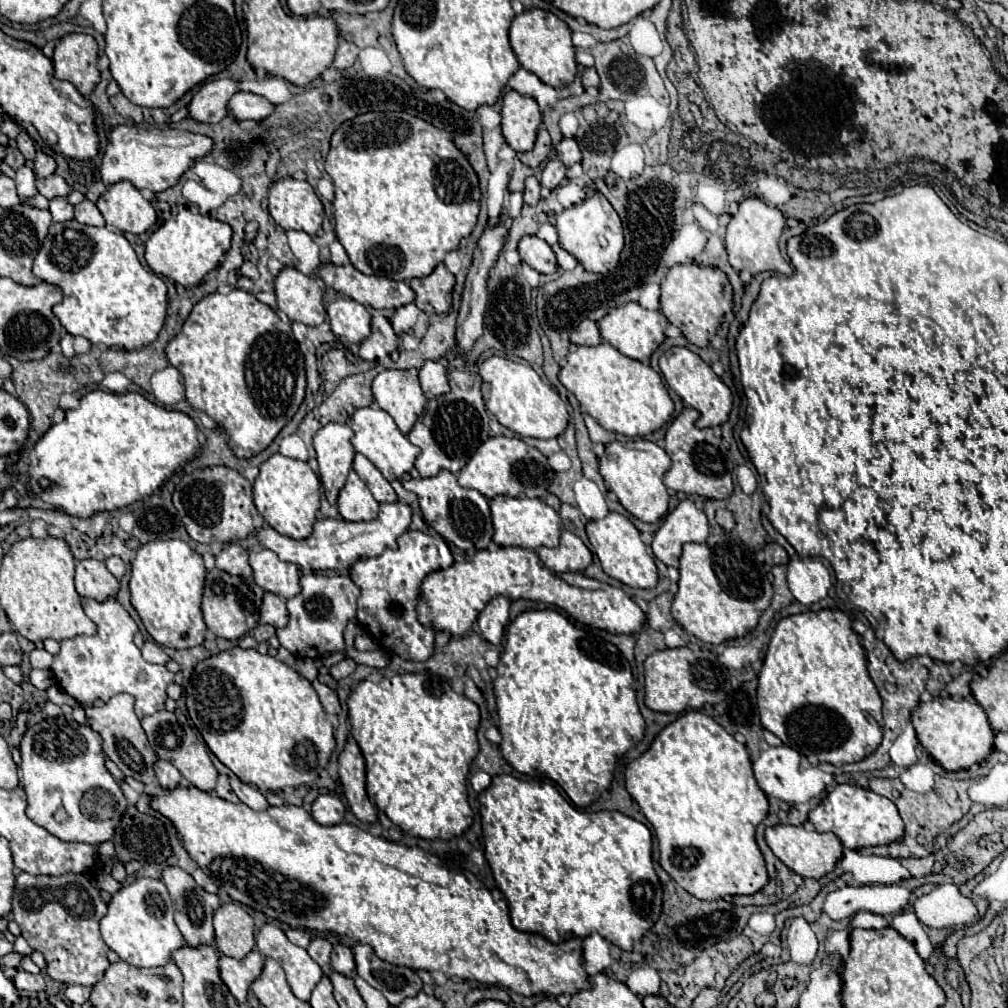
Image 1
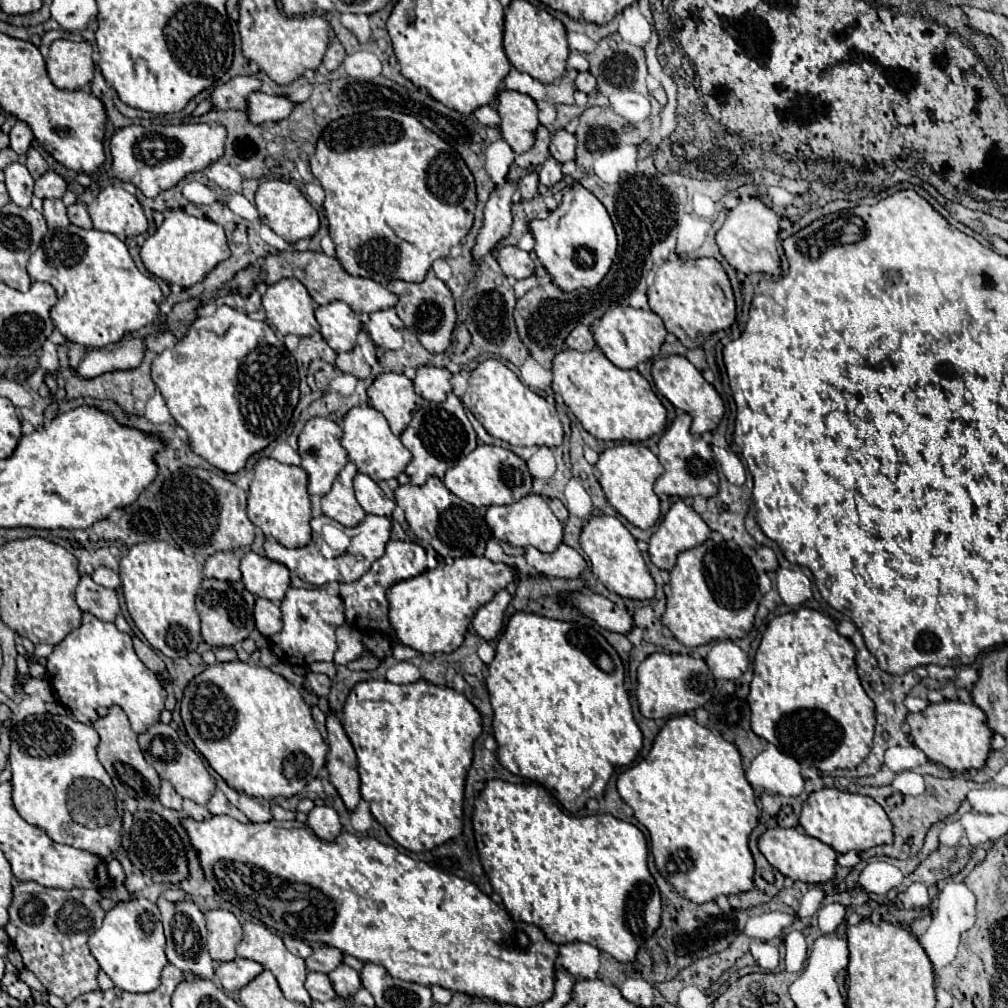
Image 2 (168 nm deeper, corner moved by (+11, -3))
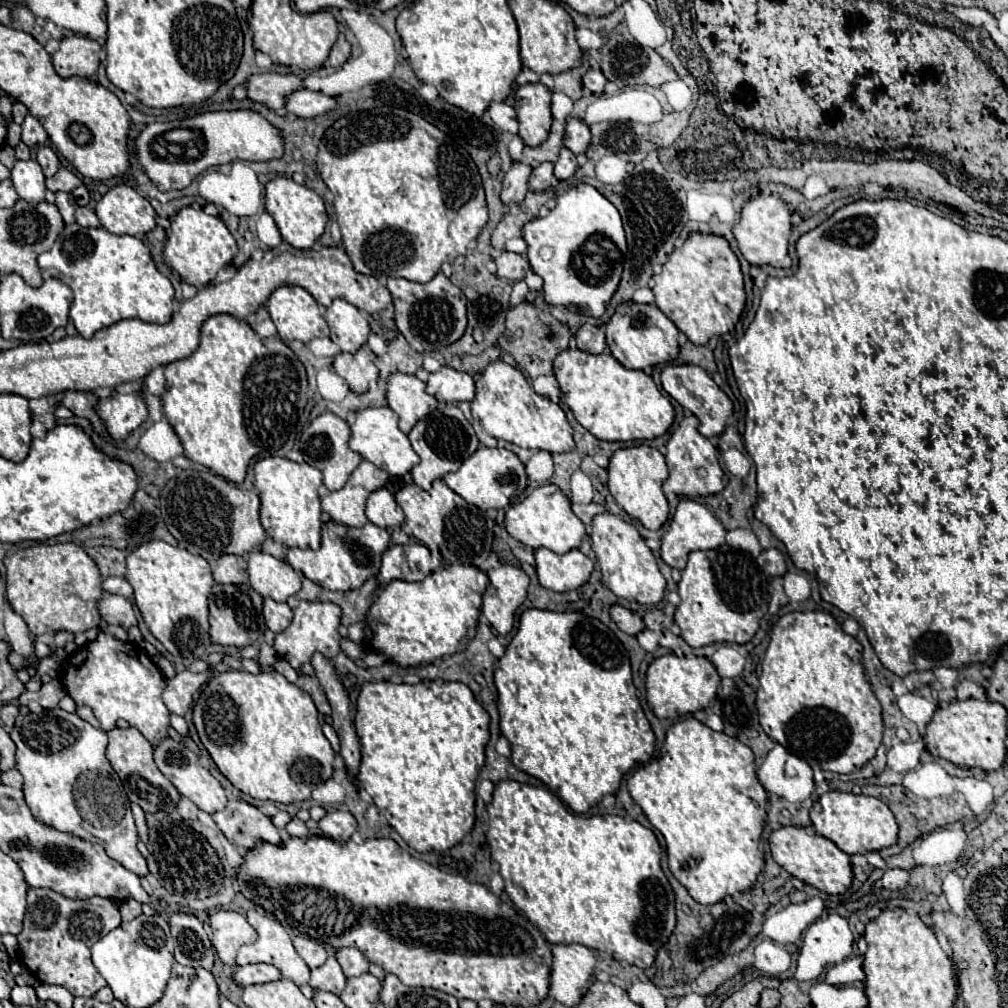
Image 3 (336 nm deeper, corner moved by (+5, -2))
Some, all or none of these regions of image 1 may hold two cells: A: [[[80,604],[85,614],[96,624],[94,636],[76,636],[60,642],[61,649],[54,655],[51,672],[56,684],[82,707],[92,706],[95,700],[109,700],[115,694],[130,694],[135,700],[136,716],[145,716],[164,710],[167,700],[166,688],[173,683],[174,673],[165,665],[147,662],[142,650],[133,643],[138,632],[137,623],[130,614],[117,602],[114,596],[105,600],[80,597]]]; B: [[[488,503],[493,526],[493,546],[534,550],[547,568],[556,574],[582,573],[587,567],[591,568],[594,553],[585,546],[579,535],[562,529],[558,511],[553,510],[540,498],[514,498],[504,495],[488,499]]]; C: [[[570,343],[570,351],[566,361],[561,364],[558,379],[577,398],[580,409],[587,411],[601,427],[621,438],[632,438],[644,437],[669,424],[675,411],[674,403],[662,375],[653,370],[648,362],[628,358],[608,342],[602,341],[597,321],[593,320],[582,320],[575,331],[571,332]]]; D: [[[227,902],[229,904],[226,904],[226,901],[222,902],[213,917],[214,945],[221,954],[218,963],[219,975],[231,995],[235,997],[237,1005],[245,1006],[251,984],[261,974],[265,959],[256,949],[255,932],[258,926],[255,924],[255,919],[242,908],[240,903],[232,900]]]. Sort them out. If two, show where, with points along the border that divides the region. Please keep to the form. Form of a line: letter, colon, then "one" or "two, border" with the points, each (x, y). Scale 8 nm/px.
A: one
B: two, border (562, 529), (559, 532), (559, 541), (556, 546), (539, 546), (535, 550)
C: two, border (602, 341), (591, 346), (578, 344), (571, 346)
D: two, border (255, 949), (251, 949), (242, 958), (221, 954)

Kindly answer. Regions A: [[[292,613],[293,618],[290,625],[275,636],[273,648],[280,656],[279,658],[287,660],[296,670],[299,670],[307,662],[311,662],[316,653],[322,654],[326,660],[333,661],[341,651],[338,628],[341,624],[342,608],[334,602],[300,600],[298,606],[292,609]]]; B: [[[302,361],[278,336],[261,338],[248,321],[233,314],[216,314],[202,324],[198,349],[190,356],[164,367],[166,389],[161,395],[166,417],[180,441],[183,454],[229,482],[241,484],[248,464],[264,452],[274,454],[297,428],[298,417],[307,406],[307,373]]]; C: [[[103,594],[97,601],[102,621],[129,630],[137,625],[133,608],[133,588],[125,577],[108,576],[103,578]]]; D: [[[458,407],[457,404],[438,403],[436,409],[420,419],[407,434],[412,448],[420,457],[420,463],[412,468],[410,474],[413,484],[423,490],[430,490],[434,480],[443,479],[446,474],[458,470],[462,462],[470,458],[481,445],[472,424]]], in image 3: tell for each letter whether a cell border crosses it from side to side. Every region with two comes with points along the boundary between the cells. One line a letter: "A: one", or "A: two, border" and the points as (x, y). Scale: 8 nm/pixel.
A: one
B: one
C: two, border (103, 591), (118, 593), (131, 600)
D: one

